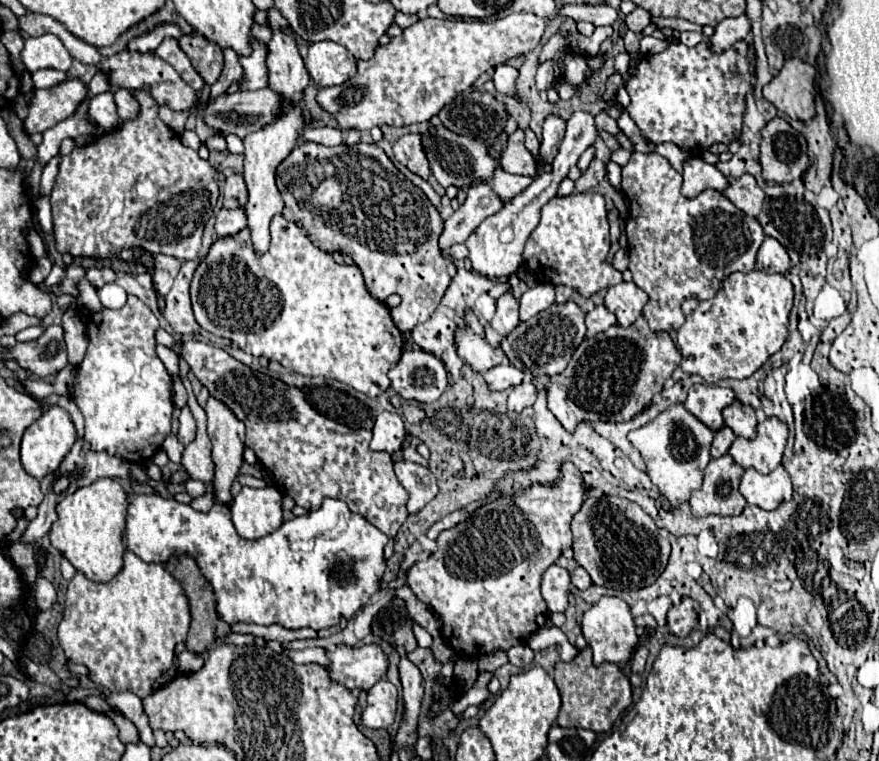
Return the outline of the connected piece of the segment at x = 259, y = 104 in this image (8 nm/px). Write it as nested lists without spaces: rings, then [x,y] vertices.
[[[269,87],[259,89],[259,91],[237,91],[233,95],[221,95],[215,101],[209,99],[205,103],[207,125],[211,125],[215,129],[215,133],[219,133],[219,135],[235,133],[241,139],[245,135],[249,135],[251,131],[259,131],[261,127],[271,123],[271,119],[275,119],[275,115],[279,115],[279,95],[275,95],[275,91],[271,91]]]

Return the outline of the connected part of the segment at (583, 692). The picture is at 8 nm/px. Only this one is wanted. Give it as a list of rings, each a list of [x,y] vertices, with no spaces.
[[[585,647],[569,663],[559,661],[553,671],[553,681],[561,695],[561,709],[557,723],[561,727],[581,727],[595,733],[609,731],[615,719],[631,705],[631,683],[613,663],[595,667],[591,661],[591,649]]]

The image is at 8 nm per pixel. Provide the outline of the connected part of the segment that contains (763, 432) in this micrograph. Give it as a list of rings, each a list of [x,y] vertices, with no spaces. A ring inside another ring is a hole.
[[[769,417],[757,425],[757,437],[753,441],[737,437],[729,449],[729,455],[743,469],[753,467],[755,471],[767,475],[781,463],[787,433],[789,431],[783,421],[779,421],[777,417]]]

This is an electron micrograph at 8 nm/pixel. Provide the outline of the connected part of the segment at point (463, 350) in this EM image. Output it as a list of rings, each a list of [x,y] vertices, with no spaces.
[[[465,311],[465,323],[455,329],[455,347],[459,357],[479,373],[501,365],[503,361],[503,355],[487,343],[485,331],[473,311]]]

